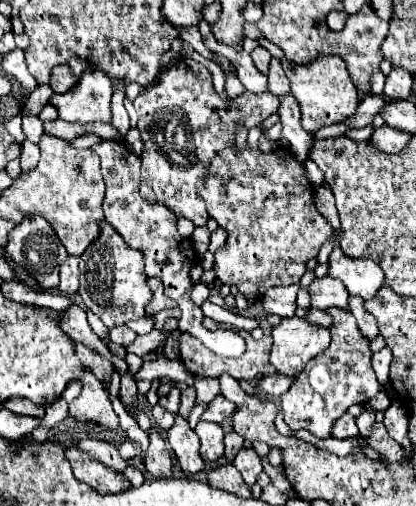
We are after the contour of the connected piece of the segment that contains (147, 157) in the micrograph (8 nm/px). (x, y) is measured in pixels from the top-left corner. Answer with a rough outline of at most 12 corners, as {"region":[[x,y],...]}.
{"region":[[176,61],[136,99],[142,199],[206,225],[198,185],[278,97],[224,101]]}

